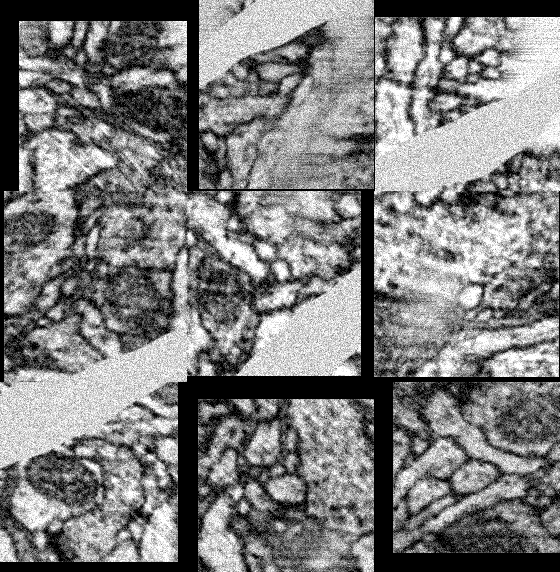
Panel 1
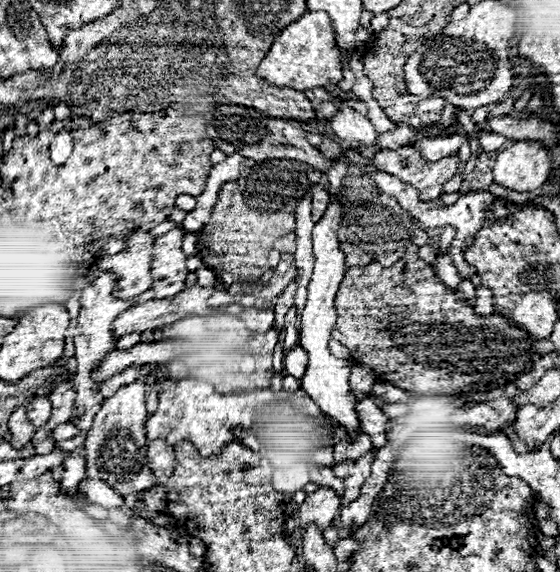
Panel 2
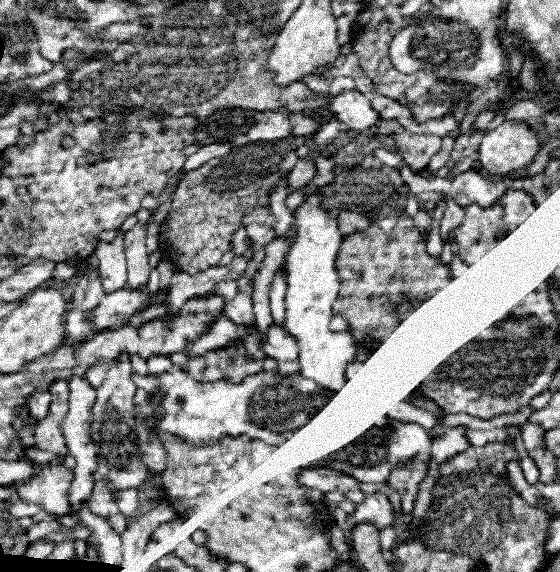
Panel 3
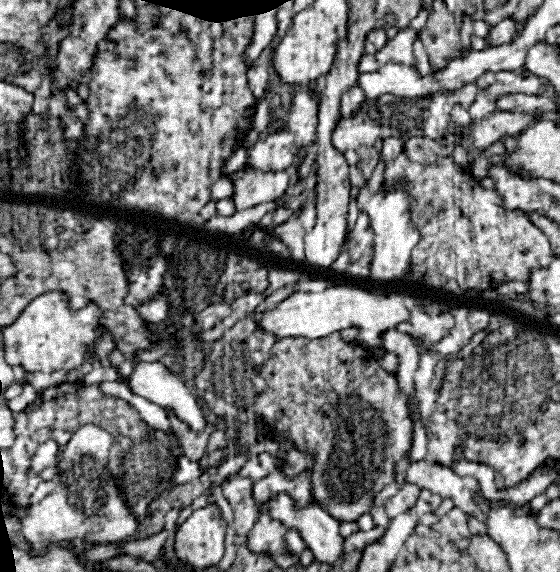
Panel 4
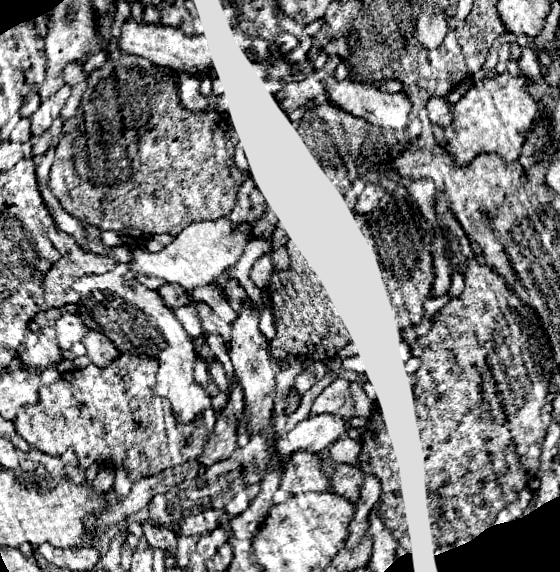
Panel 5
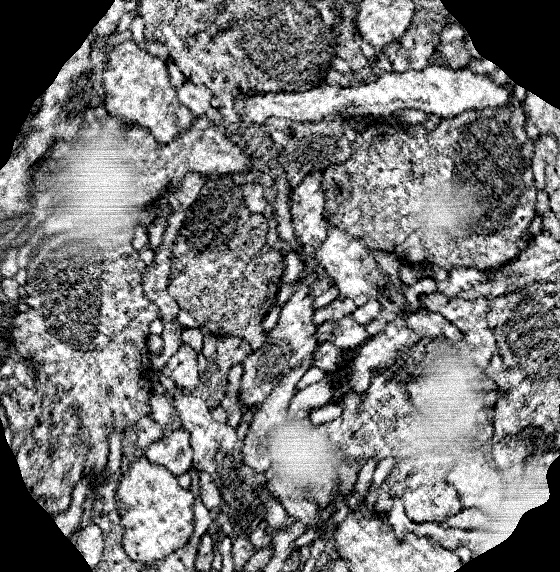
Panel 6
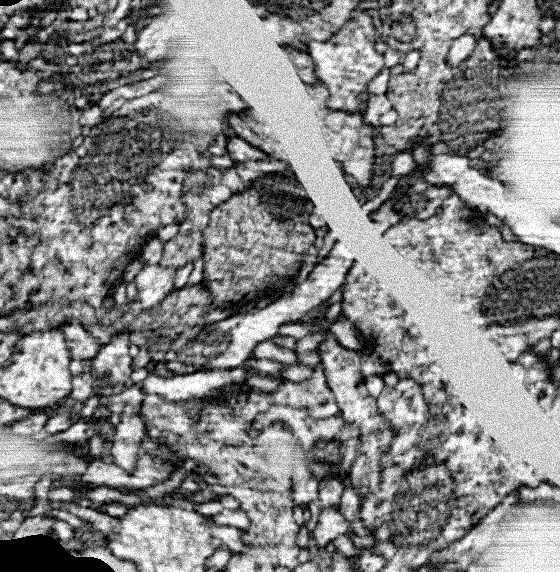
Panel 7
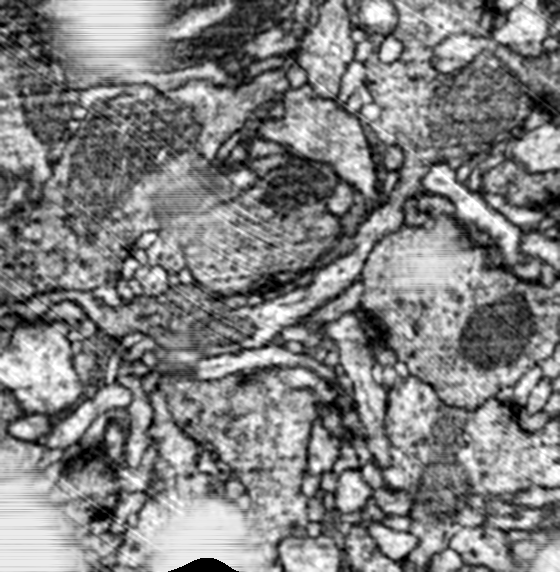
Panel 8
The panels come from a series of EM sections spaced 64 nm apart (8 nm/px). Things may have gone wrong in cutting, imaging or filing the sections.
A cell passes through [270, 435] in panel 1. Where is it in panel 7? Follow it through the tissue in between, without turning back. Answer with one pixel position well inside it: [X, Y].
[330, 493]

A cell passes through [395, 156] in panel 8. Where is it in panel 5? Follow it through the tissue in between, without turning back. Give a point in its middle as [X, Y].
[329, 138]

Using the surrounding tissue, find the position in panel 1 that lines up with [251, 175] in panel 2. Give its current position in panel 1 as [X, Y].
[149, 54]

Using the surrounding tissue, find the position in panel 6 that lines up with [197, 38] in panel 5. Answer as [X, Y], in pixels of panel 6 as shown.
[442, 71]

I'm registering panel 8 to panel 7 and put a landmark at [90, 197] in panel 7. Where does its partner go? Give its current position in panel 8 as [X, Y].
[86, 196]

